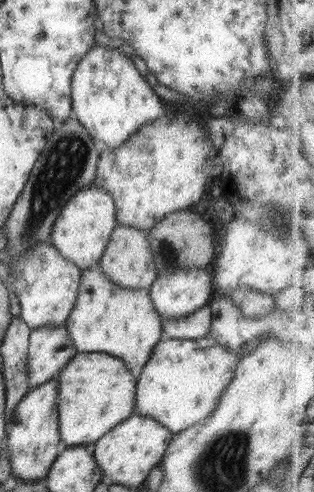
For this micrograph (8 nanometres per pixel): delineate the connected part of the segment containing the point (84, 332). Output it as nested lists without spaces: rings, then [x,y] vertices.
[[[98,264],[80,270],[77,296],[64,325],[77,351],[104,352],[119,357],[136,377],[151,354],[151,349],[163,335],[162,318],[151,302],[148,288],[121,288],[103,274]]]

